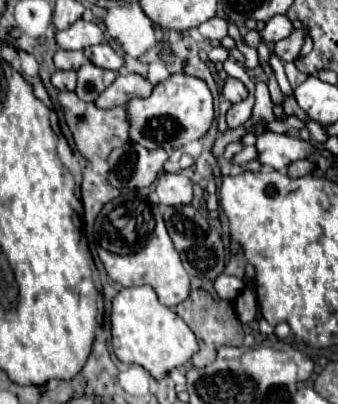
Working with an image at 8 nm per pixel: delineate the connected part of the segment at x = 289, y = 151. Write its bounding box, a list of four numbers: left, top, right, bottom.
[256,132,316,170]

